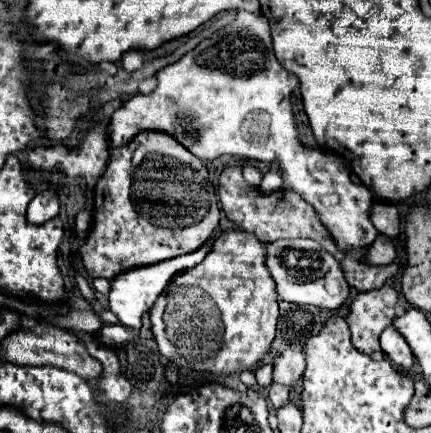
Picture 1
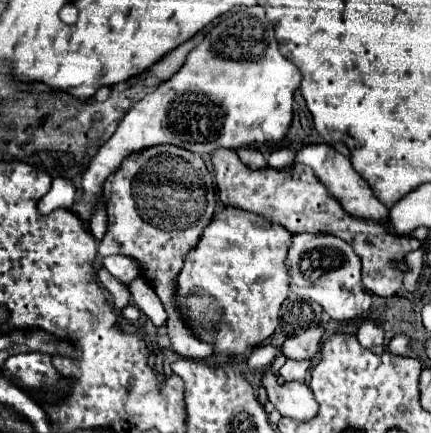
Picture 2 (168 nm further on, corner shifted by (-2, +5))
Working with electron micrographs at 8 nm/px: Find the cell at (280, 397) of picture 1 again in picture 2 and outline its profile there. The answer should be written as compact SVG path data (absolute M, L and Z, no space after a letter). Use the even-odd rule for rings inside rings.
M286 361L278 373L284 377L284 381L304 381L308 367L310 361Z

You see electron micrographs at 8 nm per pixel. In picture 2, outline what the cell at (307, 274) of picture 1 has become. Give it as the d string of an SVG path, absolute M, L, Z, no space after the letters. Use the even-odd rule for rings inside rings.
M298 233L292 237L286 267L290 275L290 289L304 299L320 303L332 319L354 319L368 311L370 295L360 281L360 259L346 241L334 235Z

